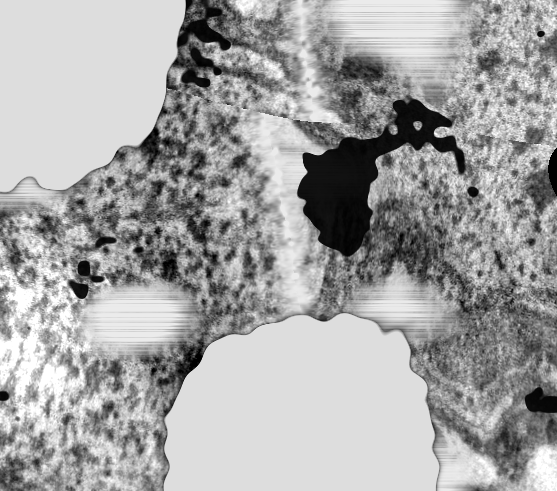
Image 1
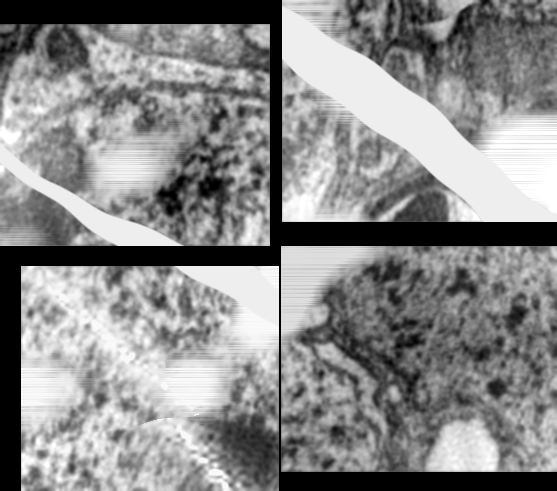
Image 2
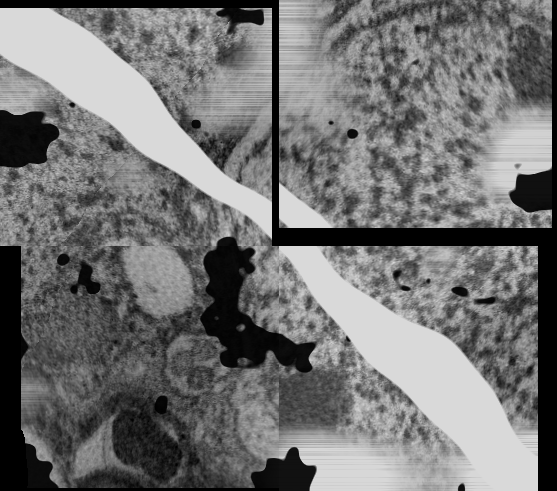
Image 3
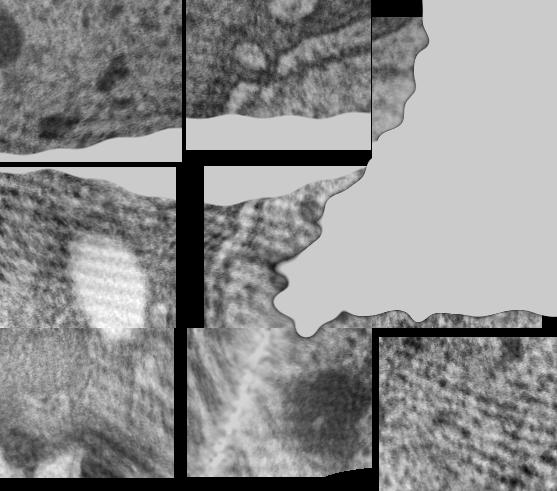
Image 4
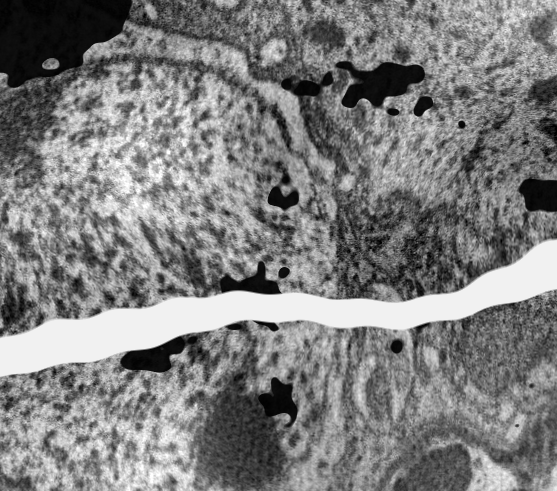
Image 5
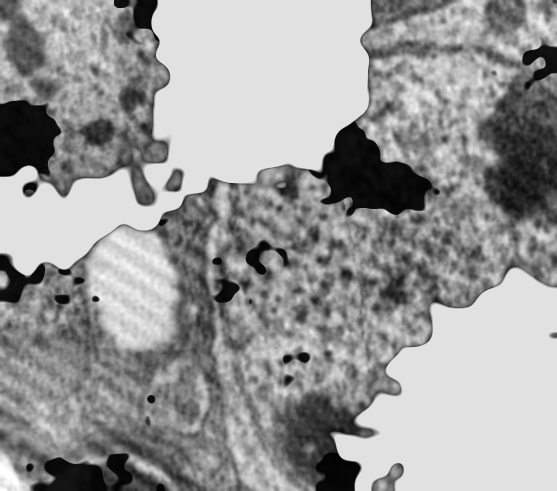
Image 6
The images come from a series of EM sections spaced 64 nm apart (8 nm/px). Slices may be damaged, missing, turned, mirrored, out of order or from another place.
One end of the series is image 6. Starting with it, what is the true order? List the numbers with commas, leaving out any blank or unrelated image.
6, 4, 2, 3, 1, 5

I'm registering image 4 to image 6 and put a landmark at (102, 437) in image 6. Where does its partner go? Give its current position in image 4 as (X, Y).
(91, 436)

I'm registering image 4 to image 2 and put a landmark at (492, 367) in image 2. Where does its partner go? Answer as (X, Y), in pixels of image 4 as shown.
(57, 193)

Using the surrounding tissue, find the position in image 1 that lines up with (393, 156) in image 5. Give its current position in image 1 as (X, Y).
(387, 168)

